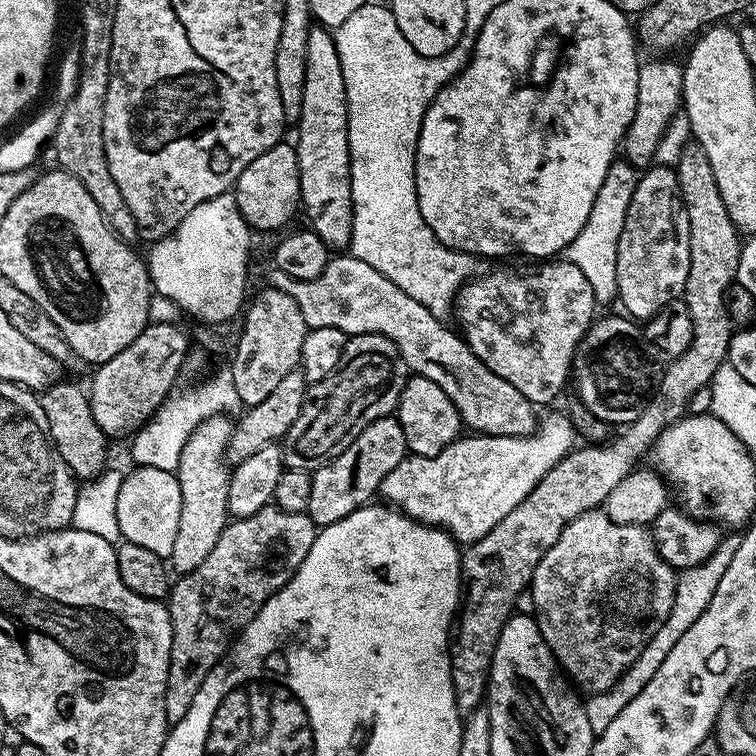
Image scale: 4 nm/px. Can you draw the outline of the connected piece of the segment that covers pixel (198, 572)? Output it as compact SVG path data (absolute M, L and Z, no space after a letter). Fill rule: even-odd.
M275 506L258 510L258 514L250 514L250 518L233 519L222 530L214 550L210 550L202 566L190 570L190 574L179 577L171 585L166 603L172 623L172 649L168 681L164 691L164 705L169 725L182 722L182 718L186 718L186 710L190 710L194 694L198 694L198 686L202 686L210 670L228 651L240 629L246 627L256 617L261 606L278 589L286 586L286 582L290 582L298 566L302 566L306 554L310 554L310 546L314 546L317 531L318 526L309 518L307 512L287 512Z

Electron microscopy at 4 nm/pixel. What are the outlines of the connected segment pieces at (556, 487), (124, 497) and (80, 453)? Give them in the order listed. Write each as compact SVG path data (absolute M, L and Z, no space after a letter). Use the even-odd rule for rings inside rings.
M689 143L675 169L690 222L690 274L686 278L682 298L694 322L694 338L686 354L682 354L676 360L667 361L660 374L660 384L656 387L646 410L635 422L627 425L621 431L624 433L616 437L608 448L603 448L605 446L603 443L592 442L584 446L588 448L580 446L569 452L562 458L562 462L558 462L558 466L554 466L554 470L546 474L546 478L542 478L542 482L538 482L538 486L534 486L534 490L530 490L530 494L526 494L526 498L522 498L522 502L518 502L518 506L514 506L514 510L510 510L510 514L506 514L506 518L502 518L502 522L498 522L498 526L494 526L494 530L490 530L490 534L486 534L486 538L463 549L460 557L462 607L458 612L458 627L451 637L448 650L452 689L456 709L461 717L467 718L475 708L485 703L488 694L488 675L492 669L494 646L498 646L498 634L502 634L502 626L506 626L508 619L516 612L515 598L531 585L534 570L538 562L542 562L546 550L550 550L550 546L558 542L562 530L566 530L566 526L574 522L574 518L587 512L595 512L601 506L607 505L610 490L614 490L614 486L618 486L622 478L636 471L643 461L640 459L643 456L645 459L649 455L662 430L666 430L688 412L688 400L694 398L698 390L709 387L716 371L727 361L728 343L732 341L734 331L734 323L729 312L730 289L736 279L742 236L726 210L726 202L722 202L722 194L718 194L718 182L714 182L714 170L710 170L710 158L706 158L706 150L702 150L698 143Z
M136 466L132 468L133 472L123 477L121 482L121 490L118 493L117 502L117 520L118 526L120 527L121 537L127 543L133 544L134 546L143 546L146 550L150 550L150 554L158 554L162 558L171 557L172 551L174 550L174 538L178 534L178 517L182 514L182 490L180 489L180 483L176 477L175 472L167 472L166 470L155 469L154 466Z
M64 378L57 383L49 384L39 393L39 398L48 419L48 433L58 454L62 454L62 462L66 462L77 481L95 479L106 468L104 459L108 456L110 440L98 426L98 422L94 422L87 391Z

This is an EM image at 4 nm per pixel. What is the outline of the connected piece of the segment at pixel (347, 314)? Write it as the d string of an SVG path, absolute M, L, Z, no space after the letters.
M336 254L318 278L295 280L280 268L273 267L271 271L267 283L298 302L309 328L330 326L348 333L349 337L382 334L390 338L413 373L430 378L430 382L438 382L438 386L446 390L446 398L454 402L461 421L467 427L469 424L473 433L529 436L536 431L537 405L530 403L522 390L510 386L506 378L498 378L498 374L483 364L459 331L451 332L441 317L430 314L422 302L414 302L406 290L398 290L398 286L394 286L390 278L378 274L374 266L351 254Z

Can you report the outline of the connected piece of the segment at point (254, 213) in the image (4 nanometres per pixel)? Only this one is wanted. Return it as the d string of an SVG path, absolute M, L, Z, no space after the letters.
M281 142L258 154L258 158L254 158L254 162L250 162L250 166L246 166L246 170L242 170L242 174L236 179L234 195L242 218L249 229L257 233L272 232L275 228L290 223L292 215L299 213L302 208L295 147L291 143Z

